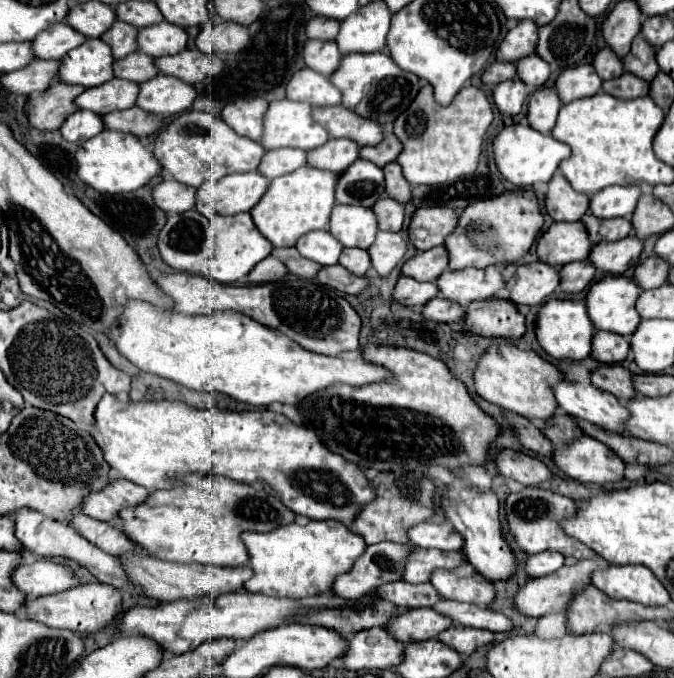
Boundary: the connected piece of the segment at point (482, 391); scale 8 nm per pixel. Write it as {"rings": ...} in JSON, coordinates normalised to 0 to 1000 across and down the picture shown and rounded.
{"rings":[[[760,506],[727,509],[709,529],[700,559],[703,574],[715,588],[745,603],[763,606],[780,618],[813,618],[828,600],[819,568],[834,559],[831,547],[819,535],[798,527],[792,518],[774,518]]]}

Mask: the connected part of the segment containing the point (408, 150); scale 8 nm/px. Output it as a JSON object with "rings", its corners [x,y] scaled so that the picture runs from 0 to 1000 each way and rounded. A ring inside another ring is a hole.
{"rings":[[[629,125],[620,143],[614,146],[614,152],[585,178],[585,199],[599,214],[596,226],[591,229],[591,240],[596,243],[596,255],[602,267],[611,273],[659,273],[659,270],[674,270],[677,264],[685,264],[691,258],[700,258],[709,246],[715,226],[715,205],[730,176],[733,176],[730,155],[718,140],[718,134],[712,134],[709,128],[700,125],[688,128],[665,158],[656,158],[641,143],[641,125]]]}

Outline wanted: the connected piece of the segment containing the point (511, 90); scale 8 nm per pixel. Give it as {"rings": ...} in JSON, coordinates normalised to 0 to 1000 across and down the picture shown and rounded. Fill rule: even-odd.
{"rings":[[[769,114],[760,119],[742,122],[733,131],[733,152],[736,152],[739,164],[751,167],[751,170],[769,170],[777,158],[780,143],[783,143],[783,131]]]}

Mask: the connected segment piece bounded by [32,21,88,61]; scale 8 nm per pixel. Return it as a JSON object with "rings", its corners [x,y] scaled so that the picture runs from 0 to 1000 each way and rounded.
{"rings":[[[83,34],[50,58],[50,78],[56,87],[92,87],[107,69],[119,69],[131,55],[110,46],[101,34]]]}

